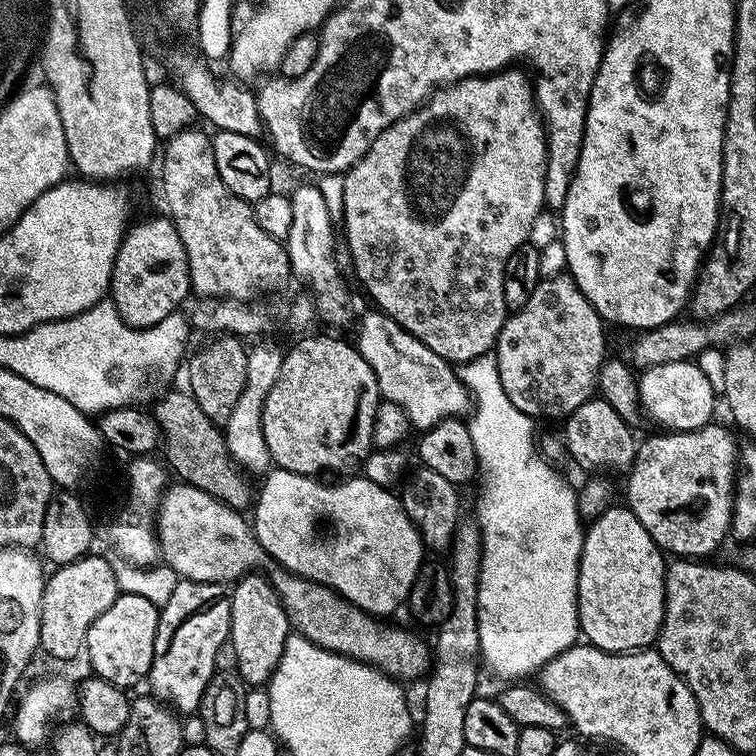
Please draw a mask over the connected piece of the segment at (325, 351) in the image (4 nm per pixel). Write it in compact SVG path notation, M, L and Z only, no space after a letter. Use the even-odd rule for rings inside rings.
M308 336L300 339L292 348L288 348L285 353L282 370L279 371L278 379L274 382L274 387L267 394L263 404L263 437L266 440L266 446L269 454L269 459L275 467L290 470L292 473L302 473L304 475L317 475L318 470L330 470L334 466L336 456L334 452L340 452L344 465L352 465L358 467L366 460L373 449L373 430L374 420L377 408L381 404L382 397L380 395L380 387L378 386L377 376L370 368L369 363L362 358L361 354L355 348L351 341L344 341L334 336Z

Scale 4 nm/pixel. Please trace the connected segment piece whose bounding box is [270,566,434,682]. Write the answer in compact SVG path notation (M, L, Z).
M276 566L273 569L273 572L270 572L272 585L275 586L278 598L286 610L289 625L299 635L320 648L381 668L387 676L400 682L416 680L429 671L434 660L429 641L427 644L422 637L415 636L396 624L388 624L392 622L371 616L369 612L363 612L345 596L339 596L325 584L307 580L305 576L294 574L287 568Z

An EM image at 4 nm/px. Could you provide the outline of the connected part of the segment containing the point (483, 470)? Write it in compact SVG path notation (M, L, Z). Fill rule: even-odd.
M498 382L492 384L471 385L470 396L474 401L474 412L476 408L476 417L467 421L470 430L470 438L474 442L476 451L476 462L478 465L478 485L480 484L480 497L476 500L476 513L474 519L476 525L480 528L482 534L482 562L480 563L480 589L478 590L478 638L480 639L480 654L482 660L493 668L500 676L505 676L505 681L512 682L517 678L524 678L530 672L537 670L549 664L559 652L565 652L577 643L581 635L580 630L580 611L576 609L576 587L578 586L578 570L580 569L580 552L584 548L585 525L582 523L582 517L578 506L576 505L575 487L564 481L564 476L555 468L557 466L551 459L547 459L538 447L538 435L533 417L528 416L510 398L506 398L506 390Z

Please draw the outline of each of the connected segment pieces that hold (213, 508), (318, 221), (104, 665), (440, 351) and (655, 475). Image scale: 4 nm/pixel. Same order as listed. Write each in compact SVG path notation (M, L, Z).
M172 482L167 485L167 488L165 488L163 492L163 496L159 500L159 507L157 509L157 536L160 540L161 559L163 560L163 563L174 569L174 571L181 579L198 580L200 582L214 582L215 584L223 585L227 585L229 582L235 582L239 580L240 577L247 576L253 570L259 569L256 567L259 566L260 559L265 559L266 553L264 549L260 547L260 540L256 537L253 525L249 523L249 521L247 524L247 522L244 521L242 517L240 517L243 515L241 515L237 509L226 506L226 504L222 503L220 499L214 498L214 496L208 494L208 492L200 490L198 487L185 482L175 483L176 484Z
M300 184L296 189L291 189L290 195L292 197L292 209L294 210L294 222L290 225L286 247L291 271L293 273L301 272L308 279L308 288L312 291L310 296L314 301L314 308L319 317L321 314L326 323L333 324L336 328L342 327L343 324L350 323L349 325L351 325L365 311L366 300L363 295L360 297L352 293L351 286L344 281L344 276L340 273L340 264L336 261L336 238L332 234L332 212L328 209L328 200L312 184Z
M132 593L117 596L110 607L94 618L94 626L90 626L84 639L86 657L92 663L91 671L125 690L131 689L131 684L143 681L154 658L154 638L159 617L160 608L154 602Z
M509 66L499 74L481 74L479 76L467 76L464 80L458 80L455 84L437 87L436 91L420 105L415 108L409 116L403 116L391 124L386 130L382 130L378 134L378 138L374 138L374 142L370 146L370 150L366 150L366 154L358 161L354 167L349 168L343 173L344 180L344 222L348 230L348 248L352 251L352 264L356 267L356 276L360 279L360 284L365 288L367 299L372 300L379 311L385 312L390 318L394 318L394 322L398 322L398 326L402 326L410 334L414 334L414 338L418 338L426 346L430 346L430 350L434 350L434 354L438 354L444 360L451 362L453 365L461 366L467 360L476 360L479 356L484 356L493 351L496 347L496 339L502 330L506 319L506 313L509 311L504 301L504 267L510 258L510 254L514 254L514 250L518 250L529 239L528 236L532 232L532 227L536 224L536 219L540 216L540 211L545 211L544 202L544 179L546 178L546 166L548 165L548 134L544 127L544 118L540 114L540 109L536 106L536 93L534 91L533 81L530 79L527 71L519 72L519 67Z
M709 422L703 424L700 428L695 428L689 432L678 432L675 430L665 431L665 436L652 436L648 441L641 443L636 449L636 456L632 459L632 466L626 473L628 479L628 500L626 507L638 518L638 522L642 522L642 526L650 534L650 538L665 553L671 554L676 558L706 558L710 552L724 540L724 535L729 535L732 527L732 494L736 486L736 478L738 475L738 440L732 437L733 429L731 427L723 428L717 422Z

